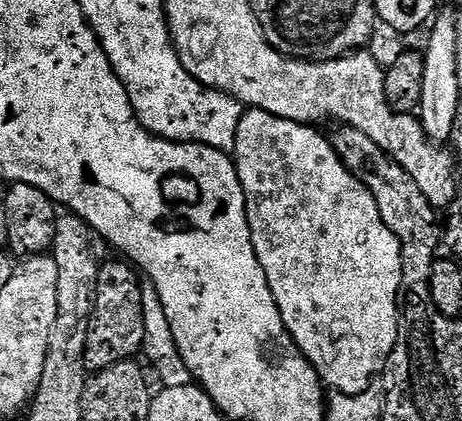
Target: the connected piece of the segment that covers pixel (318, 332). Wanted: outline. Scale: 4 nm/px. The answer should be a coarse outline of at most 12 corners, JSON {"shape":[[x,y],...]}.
{"shape":[[248,108],[253,251],[324,386],[399,334],[401,247],[318,128]]}

